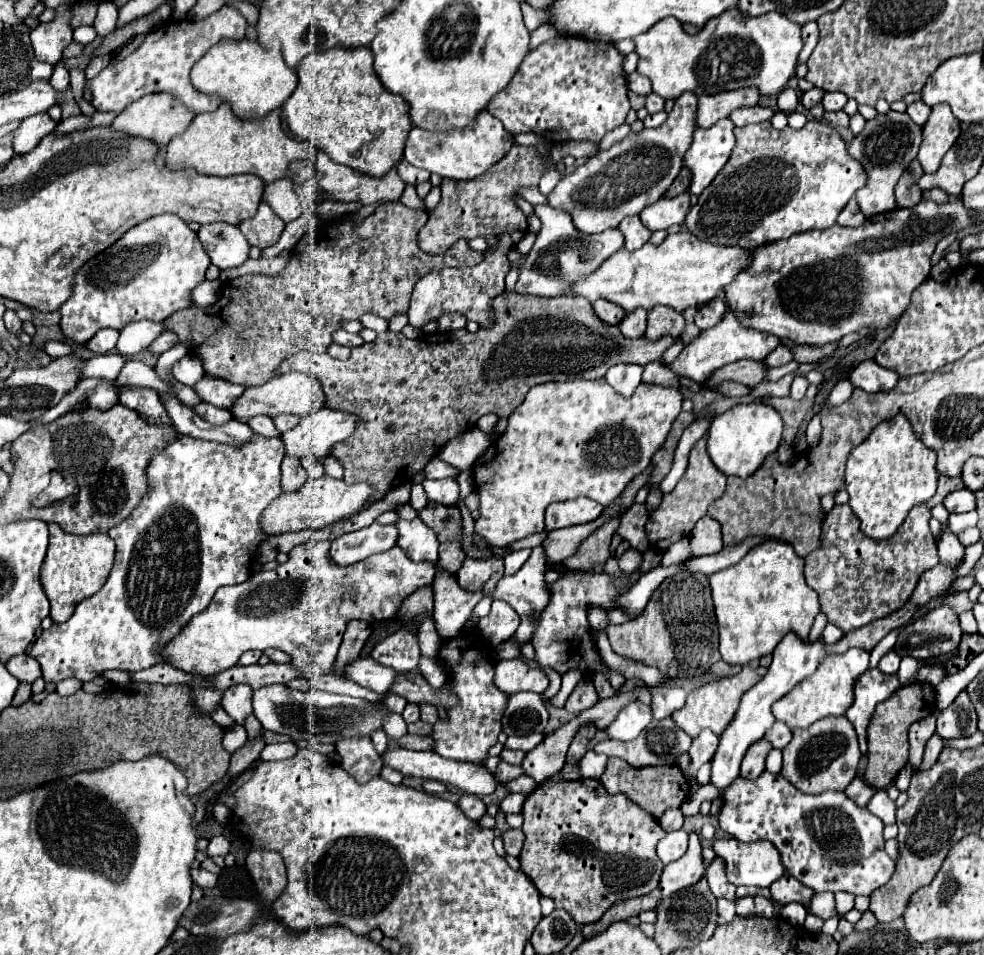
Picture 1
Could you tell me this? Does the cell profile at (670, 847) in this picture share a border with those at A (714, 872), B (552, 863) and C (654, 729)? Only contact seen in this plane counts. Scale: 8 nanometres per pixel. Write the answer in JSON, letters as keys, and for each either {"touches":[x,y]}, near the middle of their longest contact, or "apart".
{"A":"apart","B":{"touches":[657,853]},"C":"apart"}

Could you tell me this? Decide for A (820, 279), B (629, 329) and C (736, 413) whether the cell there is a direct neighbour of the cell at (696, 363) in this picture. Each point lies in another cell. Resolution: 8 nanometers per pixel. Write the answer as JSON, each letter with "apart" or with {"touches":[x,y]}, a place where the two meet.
{"A":{"touches":[748,326]},"B":"apart","C":"apart"}

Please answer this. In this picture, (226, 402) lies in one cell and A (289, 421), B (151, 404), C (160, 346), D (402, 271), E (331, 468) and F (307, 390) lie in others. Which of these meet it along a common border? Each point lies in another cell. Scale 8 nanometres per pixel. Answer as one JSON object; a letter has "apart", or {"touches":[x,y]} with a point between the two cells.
{"A":"apart","B":"apart","C":"apart","D":{"touches":[225,380]},"E":"apart","F":{"touches":[237,399]}}

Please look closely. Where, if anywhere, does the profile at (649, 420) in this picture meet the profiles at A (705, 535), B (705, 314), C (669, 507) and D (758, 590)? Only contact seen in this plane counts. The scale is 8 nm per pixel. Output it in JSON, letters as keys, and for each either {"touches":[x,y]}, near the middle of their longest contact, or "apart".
{"A":"apart","B":"apart","C":"apart","D":"apart"}

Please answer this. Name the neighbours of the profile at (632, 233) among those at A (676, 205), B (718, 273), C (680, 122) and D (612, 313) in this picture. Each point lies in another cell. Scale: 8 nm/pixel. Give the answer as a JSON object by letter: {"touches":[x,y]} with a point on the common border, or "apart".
{"A":{"touches":[644,224]},"B":{"touches":[635,249]},"C":{"touches":[626,217]},"D":"apart"}

